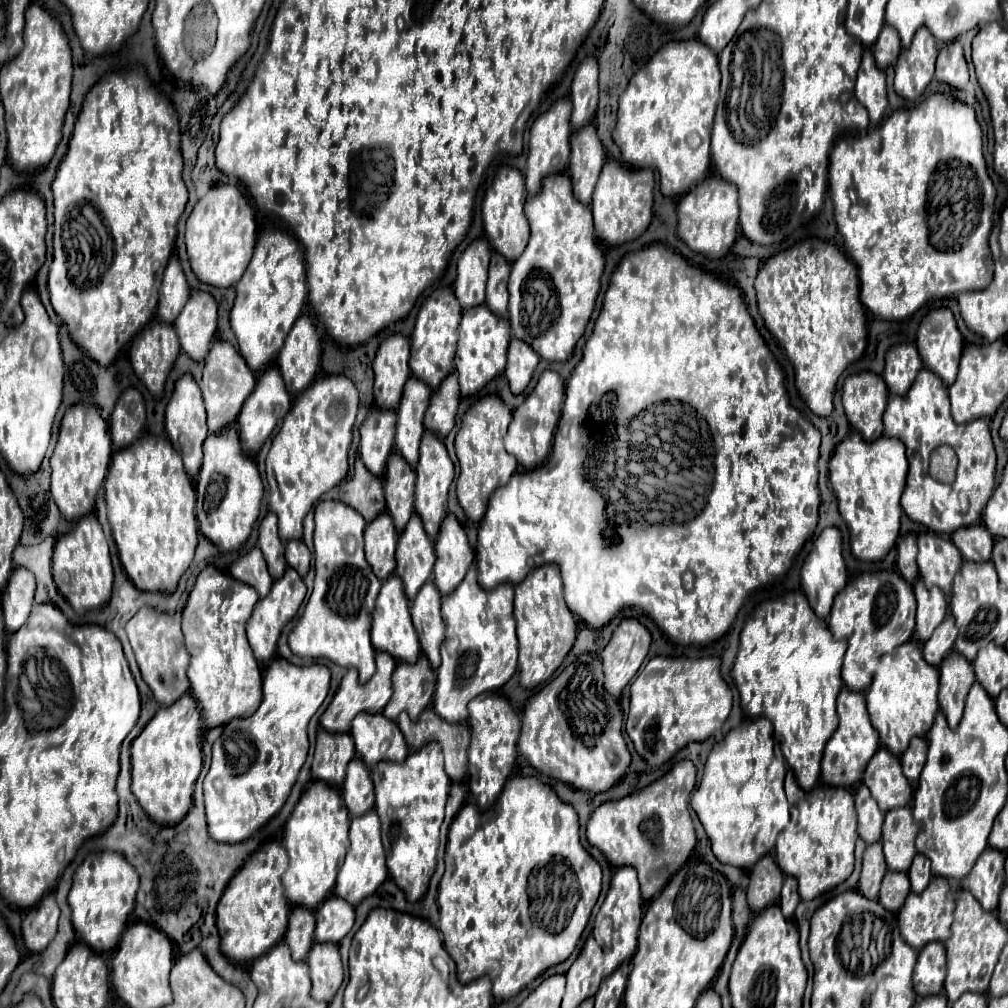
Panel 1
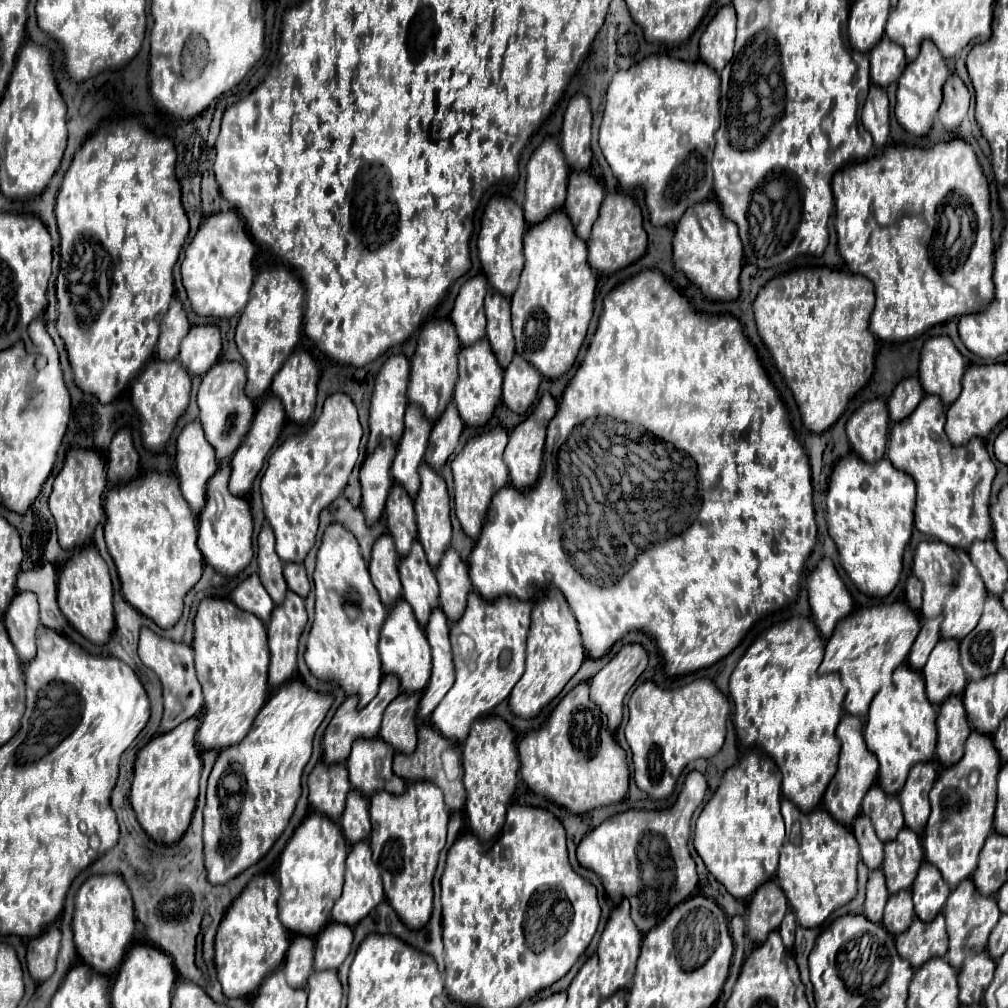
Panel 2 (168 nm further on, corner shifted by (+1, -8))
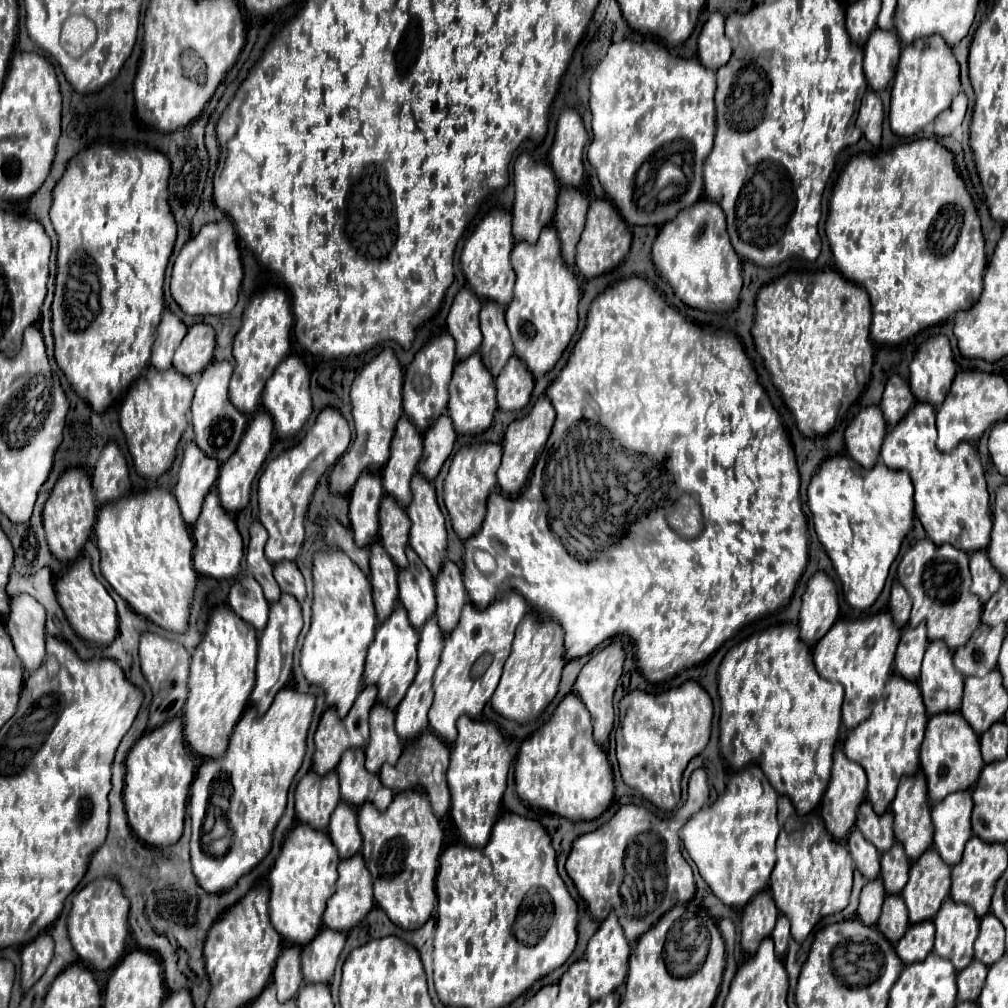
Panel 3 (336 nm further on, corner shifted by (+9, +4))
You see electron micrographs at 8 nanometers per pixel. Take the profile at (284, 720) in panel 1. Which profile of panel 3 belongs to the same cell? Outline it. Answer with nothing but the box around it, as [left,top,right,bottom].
[188,685,316,891]

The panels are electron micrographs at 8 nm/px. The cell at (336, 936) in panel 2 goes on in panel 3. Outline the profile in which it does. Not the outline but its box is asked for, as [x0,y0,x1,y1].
[302,929,346,983]

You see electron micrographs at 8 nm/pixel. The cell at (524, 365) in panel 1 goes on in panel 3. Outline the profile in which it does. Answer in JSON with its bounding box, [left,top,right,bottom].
[496,355,534,411]

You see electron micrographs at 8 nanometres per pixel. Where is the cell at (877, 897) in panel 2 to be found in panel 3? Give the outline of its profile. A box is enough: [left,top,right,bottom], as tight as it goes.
[858,877,886,925]

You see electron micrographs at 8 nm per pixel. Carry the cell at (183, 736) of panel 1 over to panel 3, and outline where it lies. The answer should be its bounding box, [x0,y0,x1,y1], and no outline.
[124,719,194,847]

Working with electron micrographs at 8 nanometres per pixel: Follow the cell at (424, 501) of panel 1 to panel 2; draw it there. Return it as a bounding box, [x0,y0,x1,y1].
[414,463,452,569]

